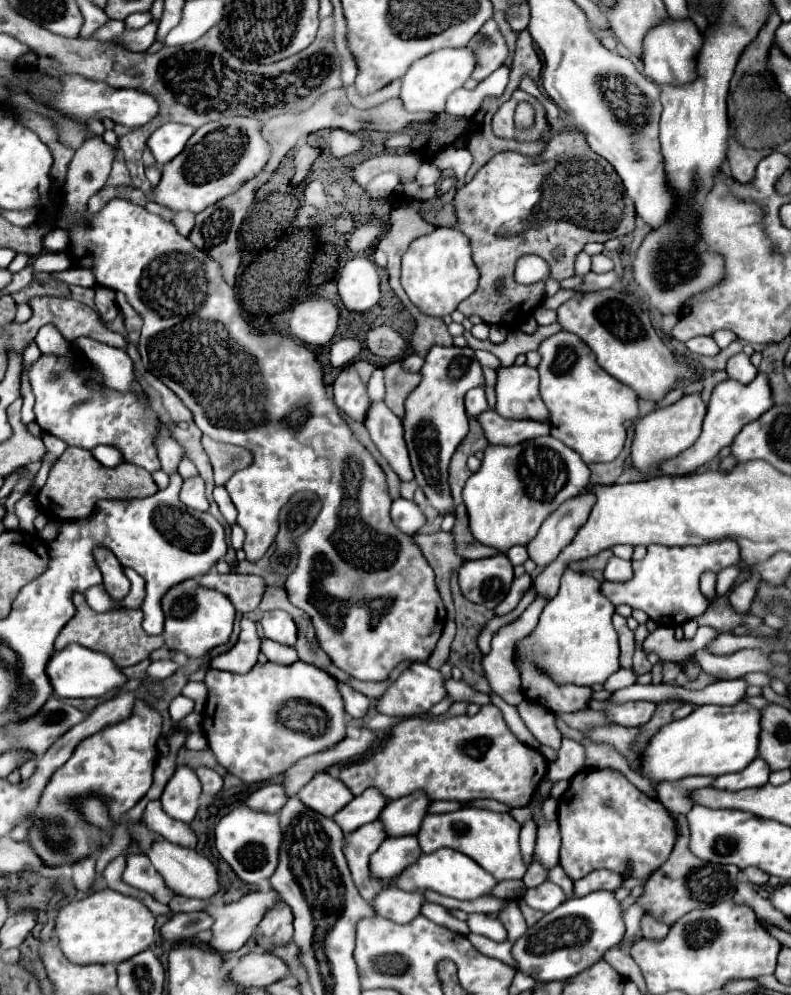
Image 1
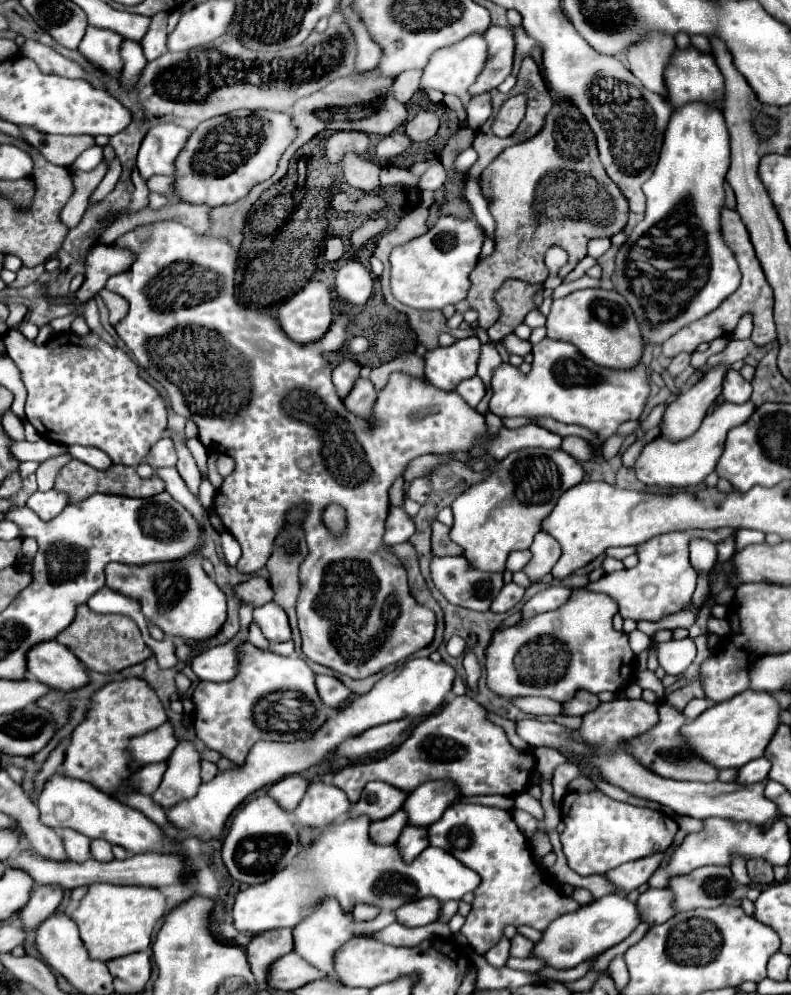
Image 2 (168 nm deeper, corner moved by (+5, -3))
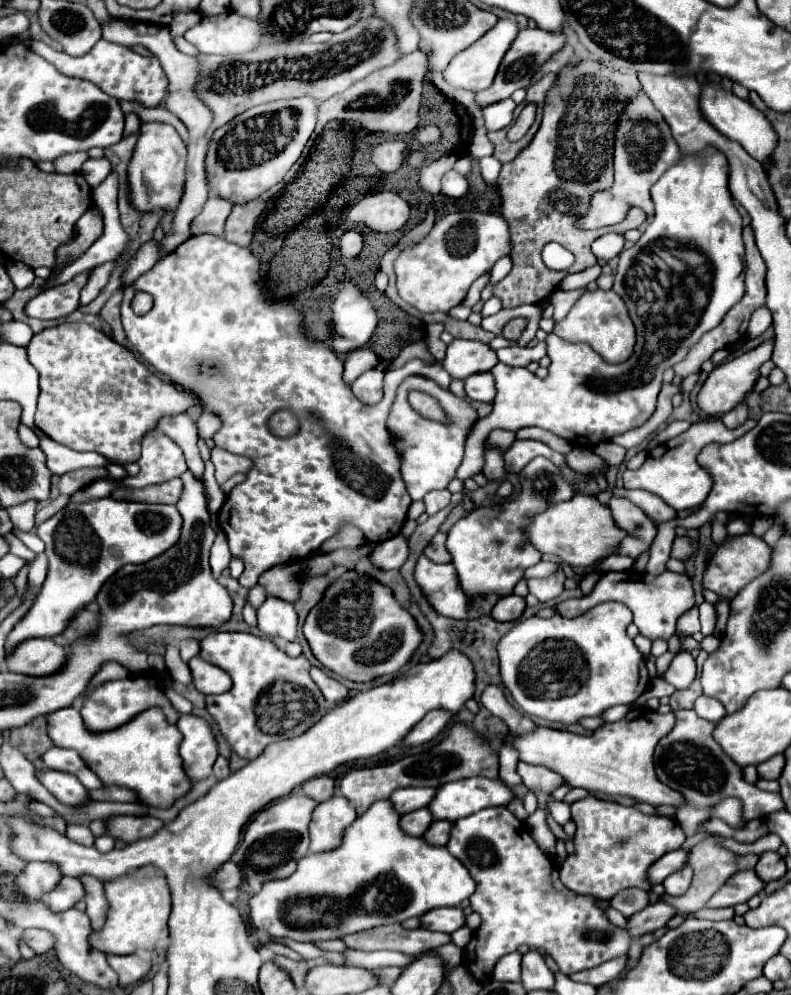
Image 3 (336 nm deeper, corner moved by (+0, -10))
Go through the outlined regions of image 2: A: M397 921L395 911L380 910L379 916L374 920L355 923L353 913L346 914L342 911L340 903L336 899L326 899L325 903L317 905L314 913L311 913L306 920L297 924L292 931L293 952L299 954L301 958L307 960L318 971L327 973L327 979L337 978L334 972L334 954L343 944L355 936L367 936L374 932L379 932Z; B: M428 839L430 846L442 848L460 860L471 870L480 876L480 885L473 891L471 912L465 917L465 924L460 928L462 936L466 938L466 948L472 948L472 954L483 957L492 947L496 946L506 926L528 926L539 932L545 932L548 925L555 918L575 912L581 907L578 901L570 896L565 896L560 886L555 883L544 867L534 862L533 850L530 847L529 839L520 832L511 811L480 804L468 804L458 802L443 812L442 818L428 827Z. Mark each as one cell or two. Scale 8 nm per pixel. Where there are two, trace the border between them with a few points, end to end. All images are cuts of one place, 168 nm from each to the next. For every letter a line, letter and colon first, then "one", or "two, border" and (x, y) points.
A: one
B: one

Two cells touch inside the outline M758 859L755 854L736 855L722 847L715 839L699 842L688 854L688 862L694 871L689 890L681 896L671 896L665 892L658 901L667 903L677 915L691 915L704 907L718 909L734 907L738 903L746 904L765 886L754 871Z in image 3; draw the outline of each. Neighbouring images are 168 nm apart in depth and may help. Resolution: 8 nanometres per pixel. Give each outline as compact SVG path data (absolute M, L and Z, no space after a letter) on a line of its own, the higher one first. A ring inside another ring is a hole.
M715 839L705 840L695 845L688 854L688 862L694 871L689 890L681 896L671 896L665 892L660 895L659 902L667 903L677 915L691 915L704 908L705 902L725 884L731 874L739 870L754 870L759 857L755 854L736 855L722 847Z
M739 870L725 880L725 884L705 902L704 907L718 909L734 907L738 903L746 904L751 897L758 895L764 886L754 870Z

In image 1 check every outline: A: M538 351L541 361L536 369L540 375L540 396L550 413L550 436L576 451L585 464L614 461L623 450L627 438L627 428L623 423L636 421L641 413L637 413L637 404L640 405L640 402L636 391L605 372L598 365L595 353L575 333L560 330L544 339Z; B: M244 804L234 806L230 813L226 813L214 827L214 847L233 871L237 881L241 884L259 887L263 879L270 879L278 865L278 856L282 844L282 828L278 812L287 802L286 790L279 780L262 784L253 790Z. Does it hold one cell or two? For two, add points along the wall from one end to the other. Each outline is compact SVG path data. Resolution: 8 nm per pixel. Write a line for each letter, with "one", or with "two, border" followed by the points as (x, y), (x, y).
A: one
B: two, border (244, 803), (251, 809), (258, 809), (262, 812), (275, 812), (277, 814)

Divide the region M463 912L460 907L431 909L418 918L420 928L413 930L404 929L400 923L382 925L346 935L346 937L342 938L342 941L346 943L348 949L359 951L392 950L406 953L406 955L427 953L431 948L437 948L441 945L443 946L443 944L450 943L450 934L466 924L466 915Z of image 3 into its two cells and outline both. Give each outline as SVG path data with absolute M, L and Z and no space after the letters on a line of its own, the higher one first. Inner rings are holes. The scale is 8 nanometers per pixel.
M460 907L431 909L419 917L420 928L428 931L451 934L466 924L466 915Z
M400 923L382 925L346 935L342 938L348 949L359 951L392 950L418 955L431 948L450 943L450 934L428 931L423 928L404 929Z

